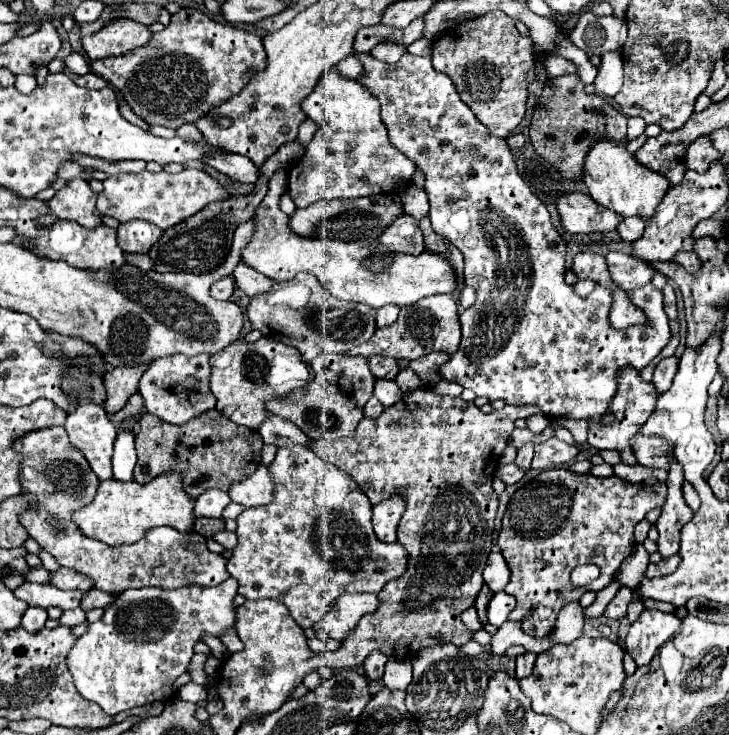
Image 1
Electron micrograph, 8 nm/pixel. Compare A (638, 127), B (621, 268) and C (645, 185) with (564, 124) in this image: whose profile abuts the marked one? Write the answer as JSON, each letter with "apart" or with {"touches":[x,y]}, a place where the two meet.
{"A":{"touches":[626,129]},"B":"apart","C":{"touches":[591,147]}}

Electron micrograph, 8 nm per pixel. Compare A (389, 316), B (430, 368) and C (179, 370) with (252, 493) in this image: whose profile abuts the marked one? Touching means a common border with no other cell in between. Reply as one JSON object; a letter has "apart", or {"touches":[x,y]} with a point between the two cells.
{"A":"apart","B":"apart","C":"apart"}

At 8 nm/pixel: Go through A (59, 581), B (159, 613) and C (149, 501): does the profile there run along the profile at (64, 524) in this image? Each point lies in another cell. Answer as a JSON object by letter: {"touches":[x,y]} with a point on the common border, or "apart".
{"A":{"touches":[79,573]},"B":{"touches":[194,583]},"C":{"touches":[121,544]}}

